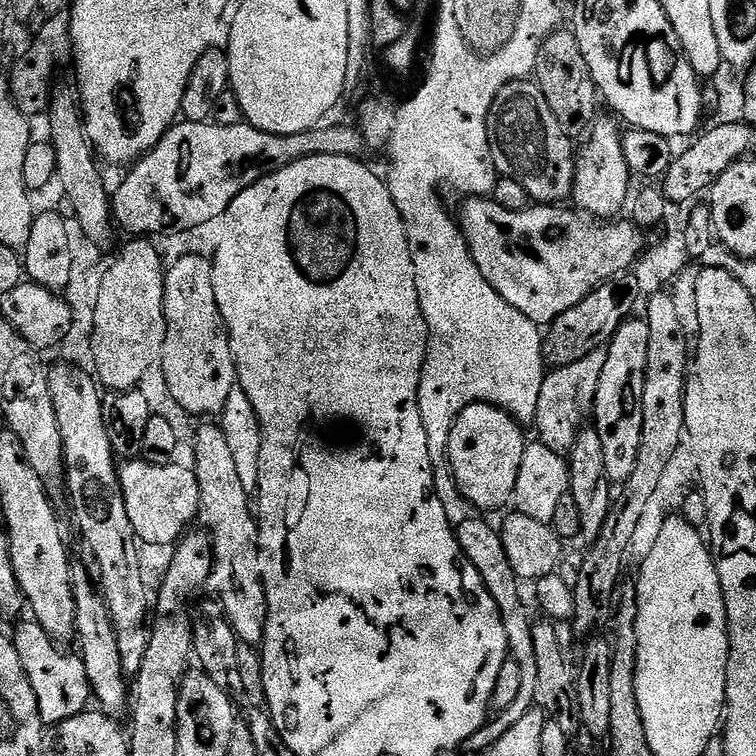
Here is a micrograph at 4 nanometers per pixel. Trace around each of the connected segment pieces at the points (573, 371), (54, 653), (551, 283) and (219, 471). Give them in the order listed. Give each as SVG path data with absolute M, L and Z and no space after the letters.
M608 343L600 345L588 356L570 365L555 367L545 375L538 396L538 414L534 425L535 431L538 430L537 439L541 443L561 454L571 451L592 413L592 402L596 397L598 381L606 366L608 354Z
M35 618L21 619L16 632L11 633L12 644L22 658L22 670L34 686L34 698L38 698L38 710L46 726L59 726L79 712L85 711L93 699L92 687L86 676L86 666L79 655L63 652L61 645L46 634L46 630Z
M473 196L463 202L465 203L464 209L461 210L460 216L458 212L458 223L460 231L464 233L466 242L470 246L470 254L474 258L478 270L482 270L482 278L486 278L486 282L490 282L490 286L494 286L494 290L498 290L498 294L502 294L502 298L506 298L506 302L510 302L510 306L514 306L514 310L526 314L526 318L530 318L535 324L541 326L549 326L555 322L560 314L565 314L571 307L578 306L596 288L613 278L619 277L621 274L627 273L636 264L638 257L646 248L646 245L644 246L644 236L640 233L643 231L628 218L620 218L615 222L601 222L576 210L567 212L564 206L530 206L519 212L518 210L506 210L506 206L498 206L495 200L482 196Z
M204 422L196 432L196 464L194 471L200 486L200 506L202 520L205 520L210 533L214 553L214 584L220 587L218 600L223 605L223 615L232 624L240 642L248 646L256 646L263 641L264 627L268 621L268 599L264 593L264 574L262 553L260 551L260 526L254 515L254 504L250 501L250 493L242 481L238 479L238 469L234 462L226 434L222 434L219 423Z

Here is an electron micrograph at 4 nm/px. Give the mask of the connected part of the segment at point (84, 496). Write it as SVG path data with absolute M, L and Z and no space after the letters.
M71 366L59 367L48 372L48 385L54 402L54 414L58 414L58 426L62 430L66 492L67 495L72 495L72 512L76 515L76 522L100 566L100 578L104 582L102 592L108 601L112 625L118 638L118 654L122 658L122 670L125 676L135 678L142 670L142 662L146 662L146 650L150 646L152 637L150 592L148 596L148 584L144 581L143 570L140 569L140 552L136 549L138 547L136 531L130 523L130 514L126 512L126 498L120 485L118 457L112 450L112 439L104 417L104 396L101 385L89 373Z

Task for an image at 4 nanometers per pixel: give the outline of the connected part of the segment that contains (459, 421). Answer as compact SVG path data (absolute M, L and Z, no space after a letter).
M471 404L462 410L462 414L458 414L448 439L448 461L452 467L452 479L473 509L492 512L513 499L526 447L524 432L525 429L516 423L509 412L495 408L492 404Z

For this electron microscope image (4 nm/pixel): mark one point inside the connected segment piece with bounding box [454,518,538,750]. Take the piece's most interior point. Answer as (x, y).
(483, 547)

